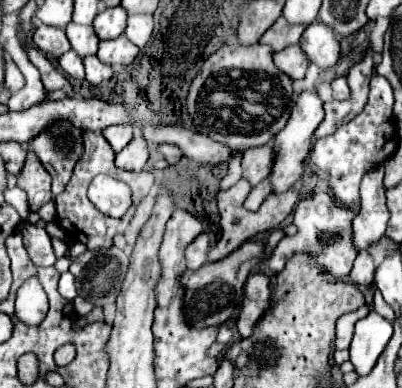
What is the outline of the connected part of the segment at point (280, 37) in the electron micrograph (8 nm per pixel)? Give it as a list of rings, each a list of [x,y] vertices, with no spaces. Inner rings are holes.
[[[284,17],[276,19],[276,23],[260,37],[260,43],[270,45],[274,51],[280,51],[292,43],[300,41],[300,35],[306,27],[304,25],[296,25],[296,23],[288,23]]]

